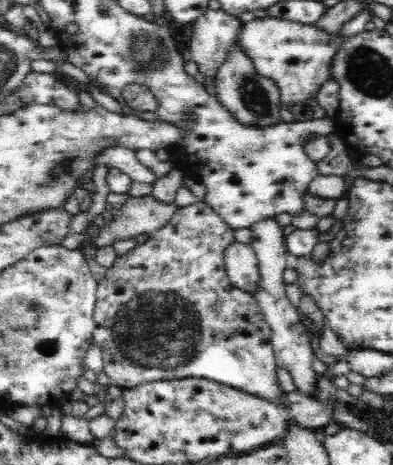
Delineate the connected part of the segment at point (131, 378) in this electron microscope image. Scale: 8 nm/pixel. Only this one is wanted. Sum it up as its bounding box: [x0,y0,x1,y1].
[93,201,286,403]

